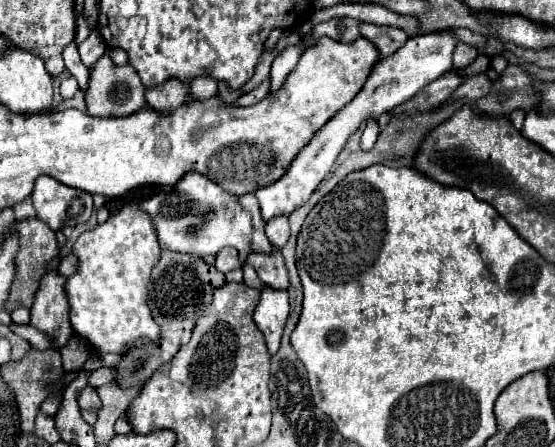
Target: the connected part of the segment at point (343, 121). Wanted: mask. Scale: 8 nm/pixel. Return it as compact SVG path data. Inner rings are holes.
M448 28L428 32L424 36L408 38L408 42L396 54L392 54L390 58L384 58L380 64L376 64L368 82L356 94L356 98L348 106L344 106L332 120L328 120L324 124L324 128L300 150L300 154L292 160L292 164L288 166L284 176L254 192L260 202L262 218L268 222L272 216L290 214L292 210L302 206L310 198L310 194L318 188L318 184L330 174L330 168L332 168L336 156L344 148L350 134L356 132L360 122L370 116L378 118L382 112L388 112L388 110L400 106L402 102L406 102L408 98L418 94L426 84L430 84L432 80L446 74L452 68L452 54L454 54L458 42L460 40L456 38L456 34Z

